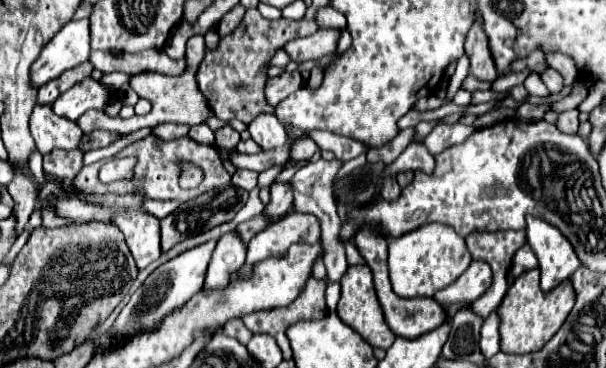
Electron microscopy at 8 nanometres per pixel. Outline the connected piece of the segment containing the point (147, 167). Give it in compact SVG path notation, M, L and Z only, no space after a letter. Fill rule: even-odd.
M148 135L128 147L124 147L118 157L128 157L128 155L134 155L138 157L138 165L134 169L134 181L114 181L114 183L108 183L108 185L102 185L102 181L98 181L98 169L102 167L102 161L96 161L92 165L86 165L80 169L80 173L74 177L72 185L76 187L76 191L80 193L86 193L86 195L102 195L102 193L118 193L118 195L126 195L126 193L142 193L146 199L176 199L176 201L190 201L210 189L216 189L216 187L222 187L222 185L228 185L230 183L230 175L228 171L222 167L222 161L220 161L220 155L214 147L208 147L208 145L200 145L200 143L194 143L190 137L180 137L180 139L172 139L172 141L162 141L158 139L156 135ZM178 159L184 159L184 161L190 161L198 167L202 167L204 171L204 181L200 183L200 187L196 189L190 189L190 191L184 191L180 189L178 185L178 165L176 161Z

